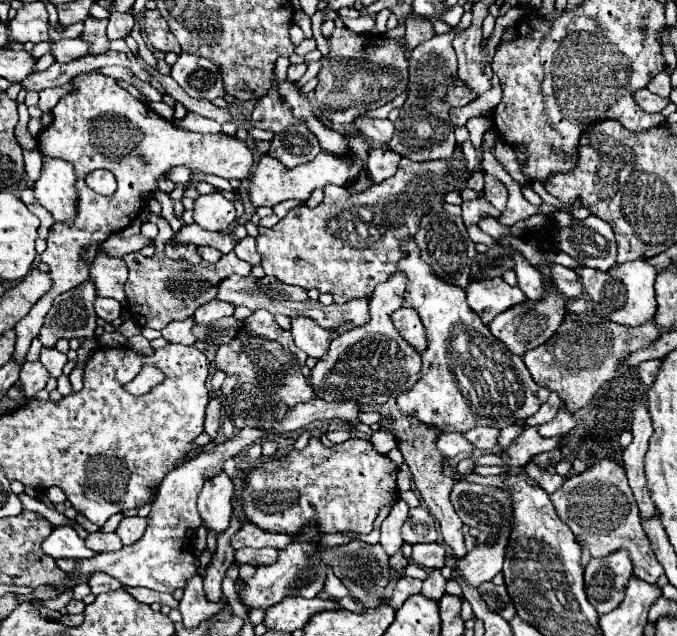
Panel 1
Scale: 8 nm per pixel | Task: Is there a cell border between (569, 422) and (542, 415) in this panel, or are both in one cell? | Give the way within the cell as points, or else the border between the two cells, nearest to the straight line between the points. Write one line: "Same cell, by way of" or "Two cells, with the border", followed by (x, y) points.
Two cells, with the border (539, 427), (540, 425), (548, 424), (551, 420), (553, 420), (553, 418), (557, 415), (558, 409), (563, 404)

